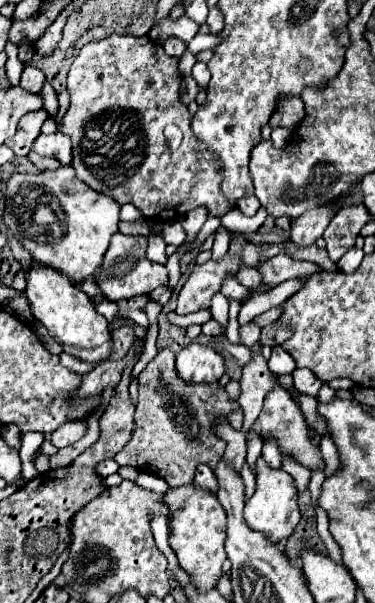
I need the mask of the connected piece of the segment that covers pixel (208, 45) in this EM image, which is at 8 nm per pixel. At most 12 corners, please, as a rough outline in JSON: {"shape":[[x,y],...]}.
{"shape":[[197,34],[187,49],[198,54],[213,49],[221,39],[212,34]]}

